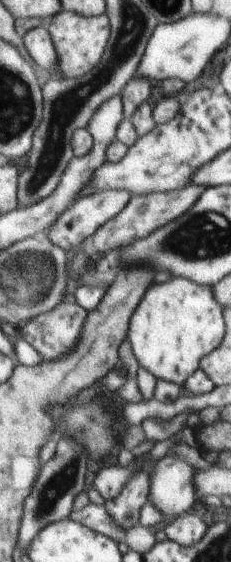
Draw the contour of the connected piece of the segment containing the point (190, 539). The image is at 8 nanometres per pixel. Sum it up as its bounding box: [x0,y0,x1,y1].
[162,512,208,546]

